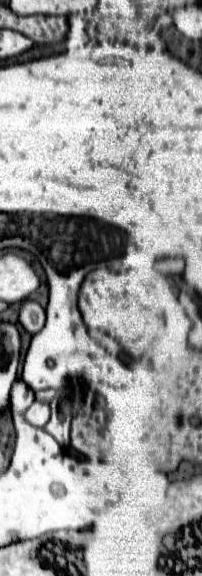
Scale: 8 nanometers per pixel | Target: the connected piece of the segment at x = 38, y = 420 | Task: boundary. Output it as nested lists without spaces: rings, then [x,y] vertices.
[[[35,401],[27,410],[27,414],[25,414],[25,418],[33,426],[39,426],[39,428],[43,428],[49,422],[49,416],[51,416],[50,404],[39,401]]]

